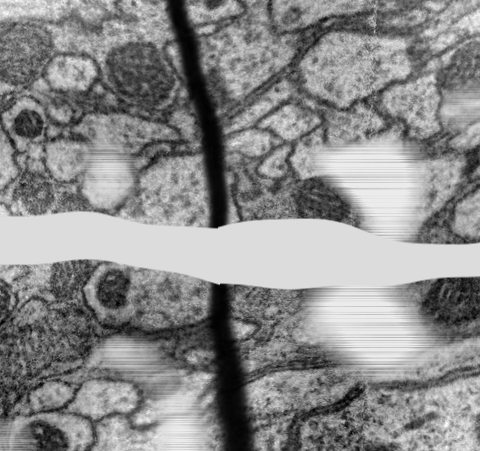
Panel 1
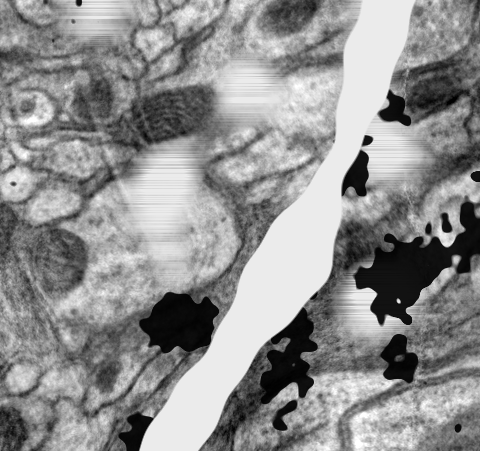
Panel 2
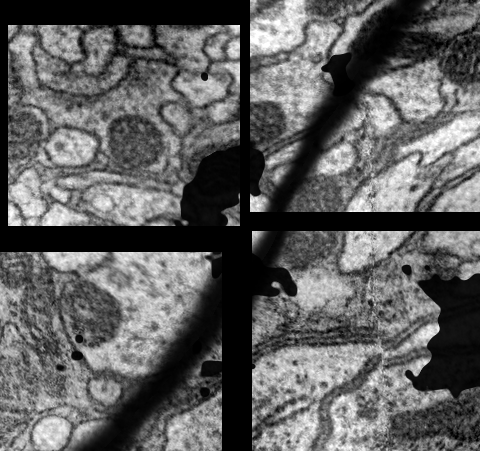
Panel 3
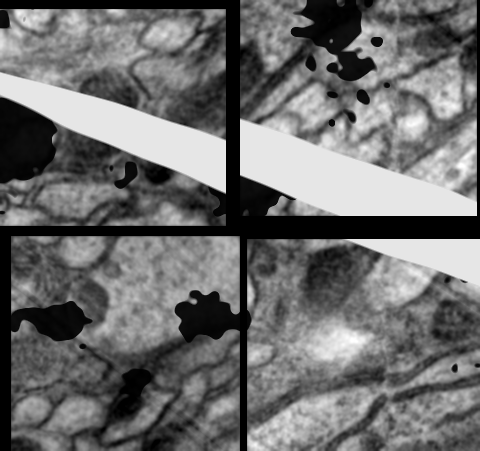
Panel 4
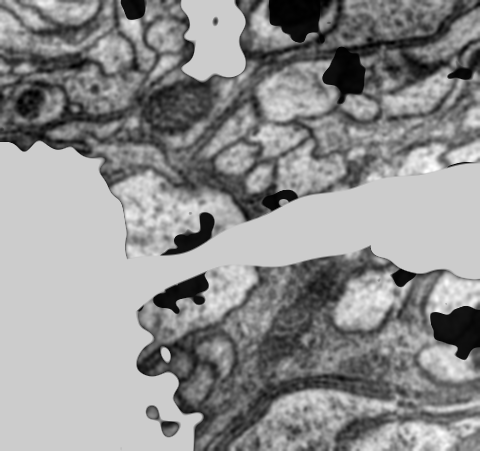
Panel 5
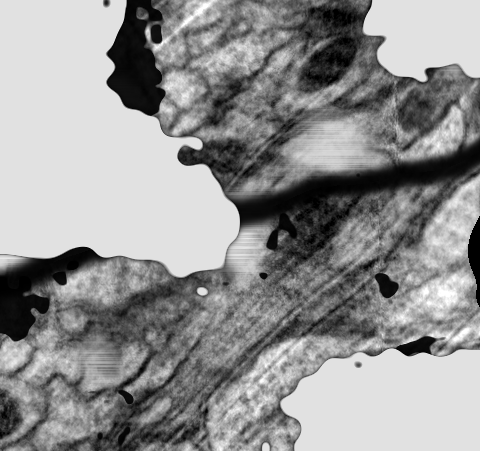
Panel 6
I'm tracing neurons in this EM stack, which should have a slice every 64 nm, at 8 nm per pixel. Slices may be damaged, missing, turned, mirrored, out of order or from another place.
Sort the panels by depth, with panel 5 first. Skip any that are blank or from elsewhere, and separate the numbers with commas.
5, 6, 2, 3, 4, 1

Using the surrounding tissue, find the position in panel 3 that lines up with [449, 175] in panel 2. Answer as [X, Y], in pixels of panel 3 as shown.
[414, 132]

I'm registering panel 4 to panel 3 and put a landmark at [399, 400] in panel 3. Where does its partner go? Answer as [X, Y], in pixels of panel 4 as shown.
[401, 434]

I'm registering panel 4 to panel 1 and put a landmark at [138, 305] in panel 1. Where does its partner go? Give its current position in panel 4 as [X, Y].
[114, 323]

